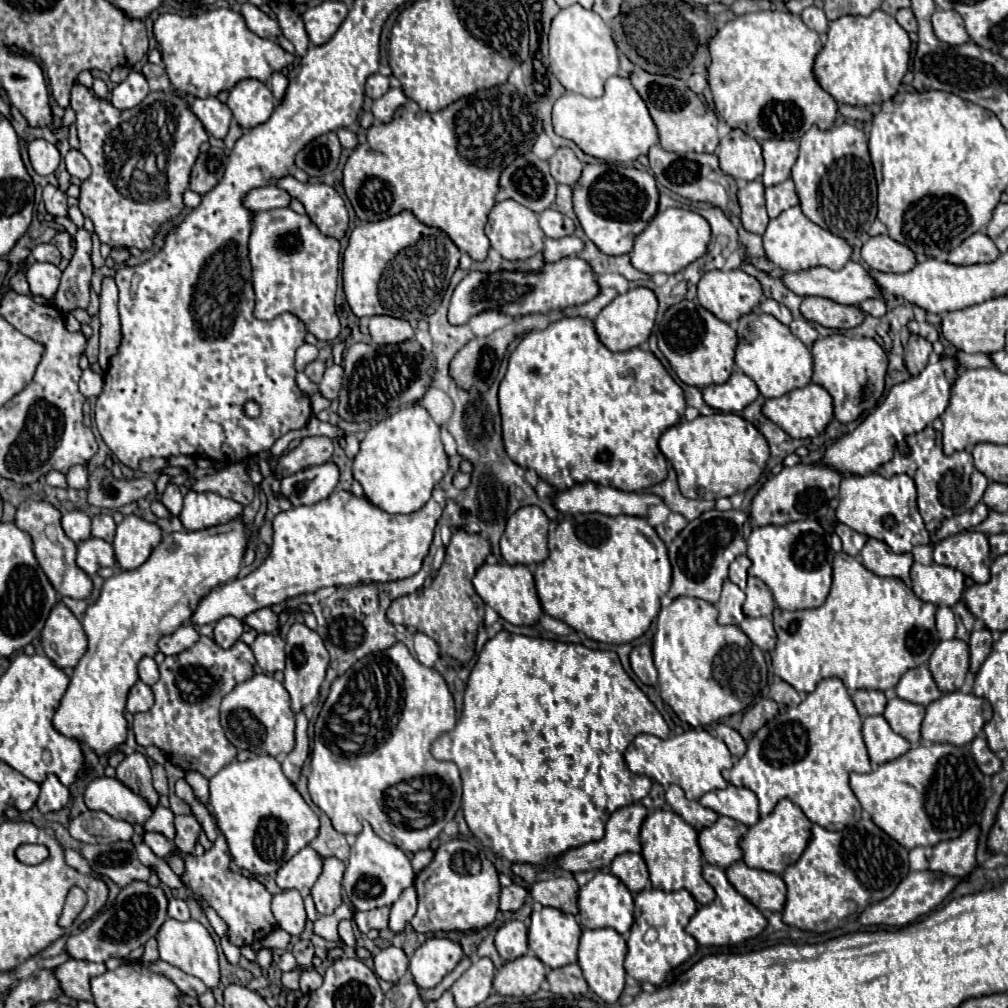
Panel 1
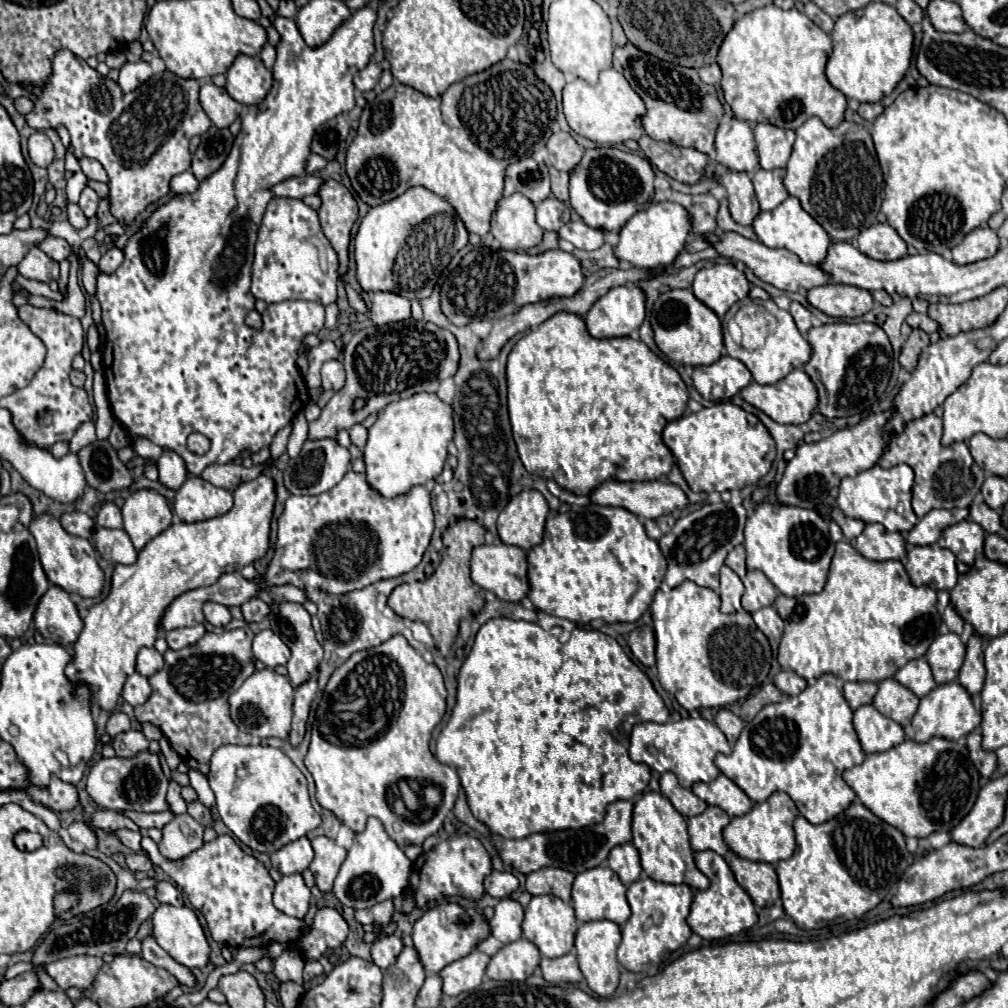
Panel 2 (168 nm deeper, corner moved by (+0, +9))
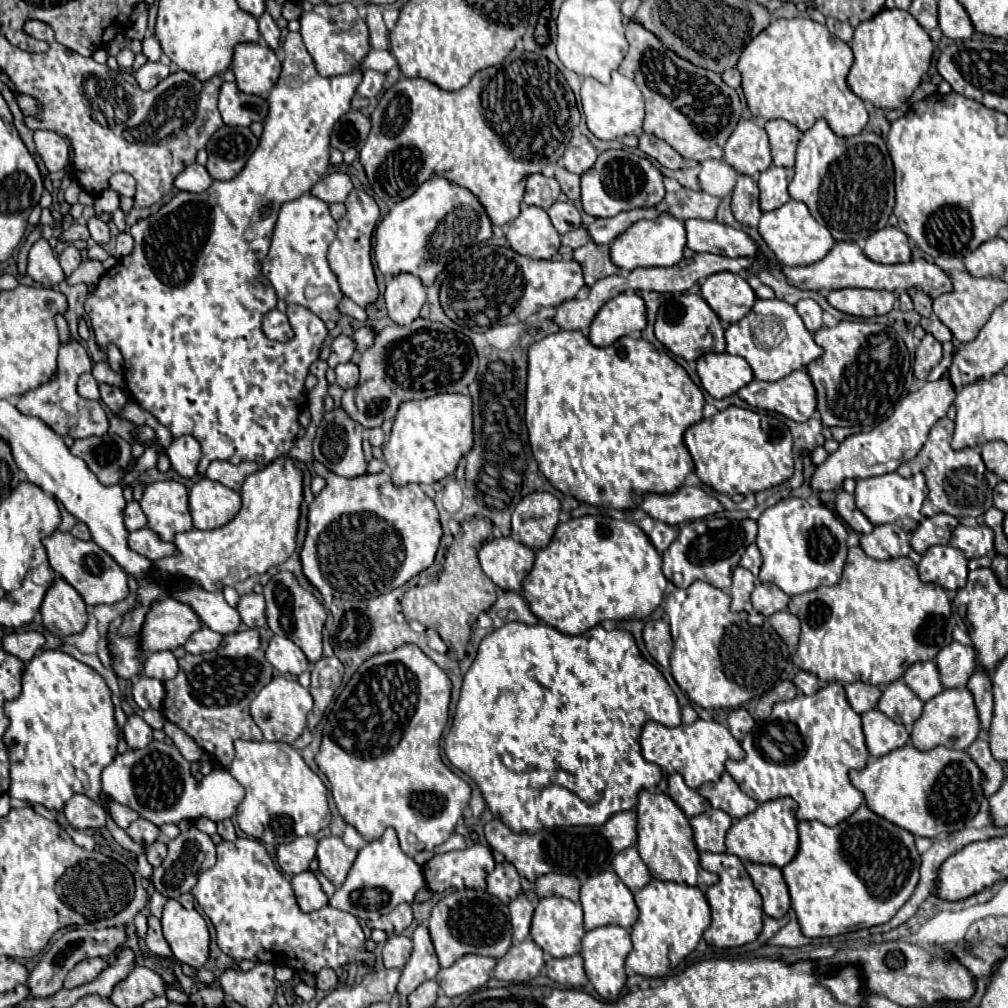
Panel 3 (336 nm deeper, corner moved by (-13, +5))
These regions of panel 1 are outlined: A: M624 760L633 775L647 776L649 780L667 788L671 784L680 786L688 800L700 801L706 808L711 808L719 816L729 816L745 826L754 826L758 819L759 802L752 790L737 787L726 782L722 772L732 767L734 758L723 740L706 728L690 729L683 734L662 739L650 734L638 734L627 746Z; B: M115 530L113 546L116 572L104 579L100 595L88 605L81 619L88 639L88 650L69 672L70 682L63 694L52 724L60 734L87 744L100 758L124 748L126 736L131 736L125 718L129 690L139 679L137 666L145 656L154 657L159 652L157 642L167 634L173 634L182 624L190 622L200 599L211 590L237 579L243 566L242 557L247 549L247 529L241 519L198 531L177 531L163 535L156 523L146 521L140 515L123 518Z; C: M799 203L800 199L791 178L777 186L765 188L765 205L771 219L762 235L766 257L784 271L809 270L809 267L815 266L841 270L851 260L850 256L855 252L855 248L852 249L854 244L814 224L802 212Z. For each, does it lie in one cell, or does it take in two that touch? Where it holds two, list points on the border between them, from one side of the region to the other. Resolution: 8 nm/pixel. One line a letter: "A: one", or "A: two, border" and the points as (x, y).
A: two, border (729, 784), (720, 789), (707, 791), (699, 800)
B: two, border (163, 535), (147, 558), (138, 567), (128, 570), (117, 569)
C: two, border (798, 205), (792, 205), (784, 209), (771, 219)

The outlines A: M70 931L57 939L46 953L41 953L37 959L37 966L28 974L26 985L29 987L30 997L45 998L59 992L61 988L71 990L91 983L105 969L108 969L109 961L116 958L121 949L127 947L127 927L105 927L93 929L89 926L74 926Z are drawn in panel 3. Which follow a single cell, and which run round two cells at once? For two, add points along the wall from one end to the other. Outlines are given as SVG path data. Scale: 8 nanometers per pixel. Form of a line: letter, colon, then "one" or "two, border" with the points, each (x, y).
A: two, border (108, 961), (100, 956), (81, 960), (65, 976), (63, 980), (64, 985)

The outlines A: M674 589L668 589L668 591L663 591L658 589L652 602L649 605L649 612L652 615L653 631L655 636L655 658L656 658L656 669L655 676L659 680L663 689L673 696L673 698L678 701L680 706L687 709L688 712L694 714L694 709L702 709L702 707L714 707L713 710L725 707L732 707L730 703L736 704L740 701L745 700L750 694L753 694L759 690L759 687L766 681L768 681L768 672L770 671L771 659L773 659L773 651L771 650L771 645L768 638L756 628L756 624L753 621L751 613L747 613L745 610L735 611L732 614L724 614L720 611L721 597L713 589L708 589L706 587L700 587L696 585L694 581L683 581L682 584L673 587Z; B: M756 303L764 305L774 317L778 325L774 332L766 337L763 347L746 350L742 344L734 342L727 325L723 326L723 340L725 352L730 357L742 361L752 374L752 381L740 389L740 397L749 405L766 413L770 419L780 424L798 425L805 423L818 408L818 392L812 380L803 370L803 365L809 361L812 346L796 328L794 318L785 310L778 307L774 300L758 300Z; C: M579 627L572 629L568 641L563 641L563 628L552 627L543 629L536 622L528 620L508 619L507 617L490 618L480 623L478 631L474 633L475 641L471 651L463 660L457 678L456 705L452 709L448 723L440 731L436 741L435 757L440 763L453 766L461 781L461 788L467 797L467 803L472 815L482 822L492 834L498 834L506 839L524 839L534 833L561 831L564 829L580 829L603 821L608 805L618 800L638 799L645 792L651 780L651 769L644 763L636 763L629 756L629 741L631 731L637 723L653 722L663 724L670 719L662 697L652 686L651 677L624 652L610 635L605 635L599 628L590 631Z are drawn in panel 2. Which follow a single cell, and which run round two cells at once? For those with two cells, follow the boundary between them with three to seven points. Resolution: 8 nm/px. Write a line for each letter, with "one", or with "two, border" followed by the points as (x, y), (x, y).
A: one
B: two, border (802, 368), (794, 368), (782, 378), (770, 384), (762, 384), (753, 380)
C: one

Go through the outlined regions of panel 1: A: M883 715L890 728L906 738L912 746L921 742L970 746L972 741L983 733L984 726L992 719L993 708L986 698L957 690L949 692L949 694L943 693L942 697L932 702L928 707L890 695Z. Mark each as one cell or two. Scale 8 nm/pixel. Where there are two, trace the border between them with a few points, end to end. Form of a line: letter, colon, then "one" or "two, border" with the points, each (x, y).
A: two, border (926, 707), (920, 728), (920, 739), (922, 741)

